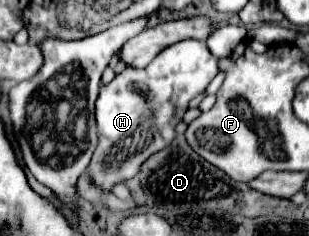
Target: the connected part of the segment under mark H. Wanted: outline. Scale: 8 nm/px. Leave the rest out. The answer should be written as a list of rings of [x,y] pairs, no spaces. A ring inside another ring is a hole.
[[[185,39],[163,49],[145,69],[125,69],[109,85],[103,85],[95,109],[99,145],[89,163],[93,181],[109,191],[115,183],[135,177],[145,157],[173,141],[175,125],[181,123],[189,101],[205,91],[217,73],[217,59],[205,41]]]

